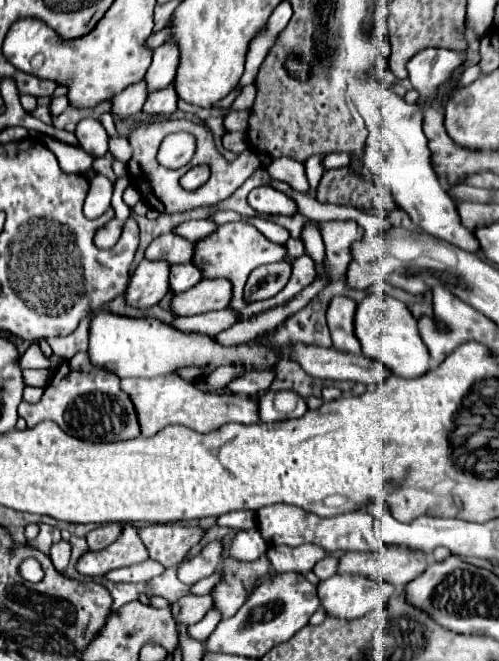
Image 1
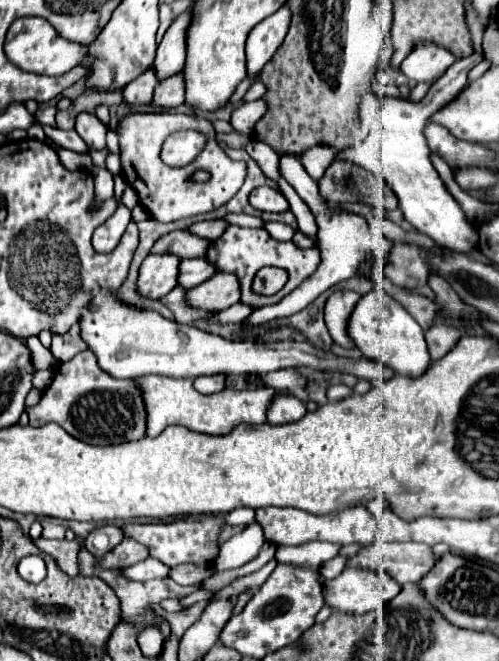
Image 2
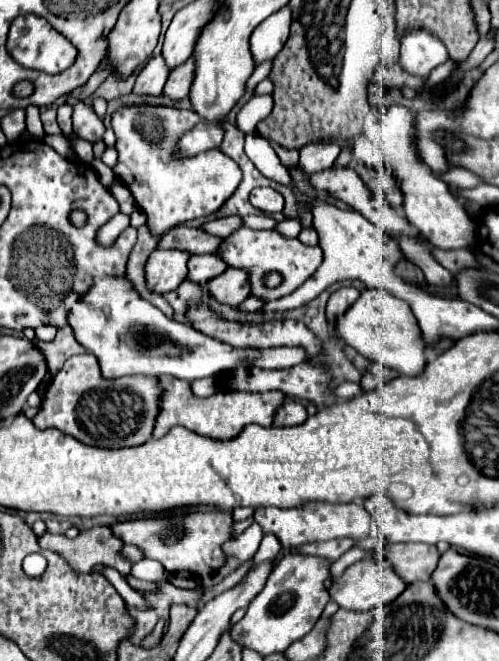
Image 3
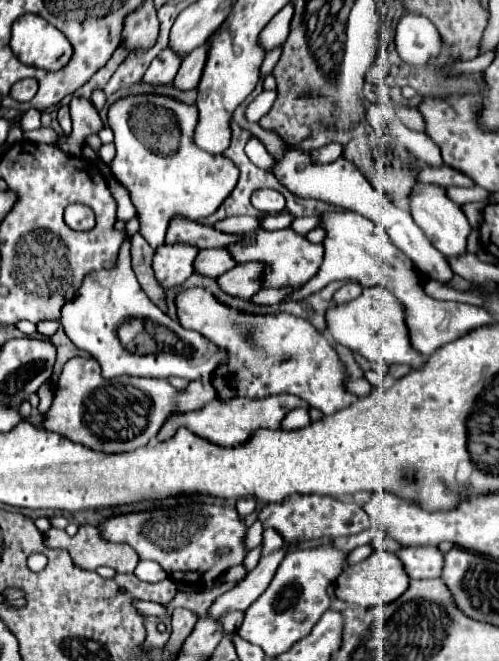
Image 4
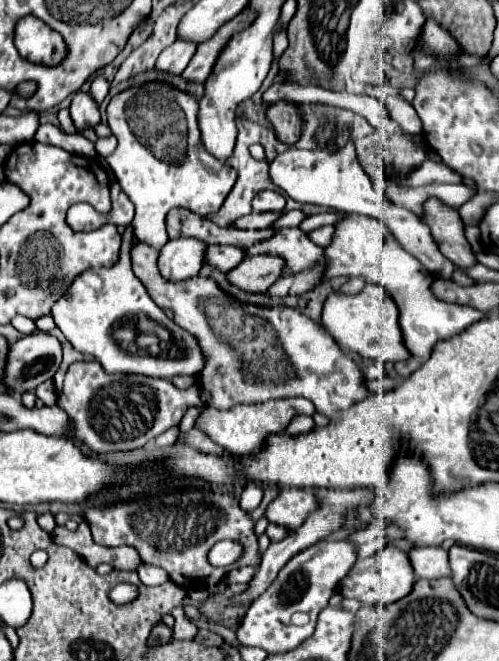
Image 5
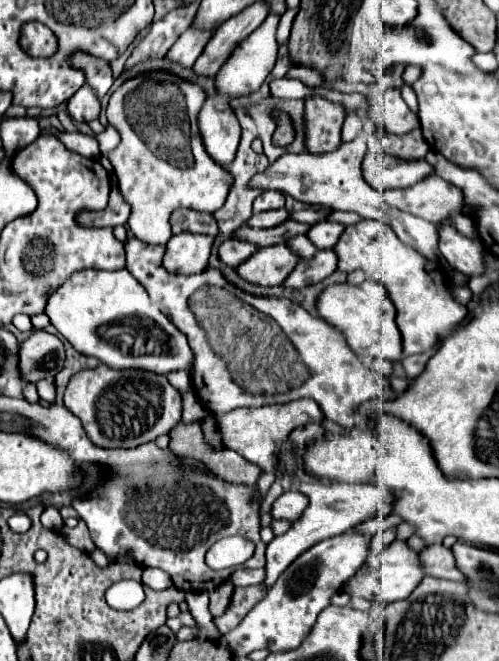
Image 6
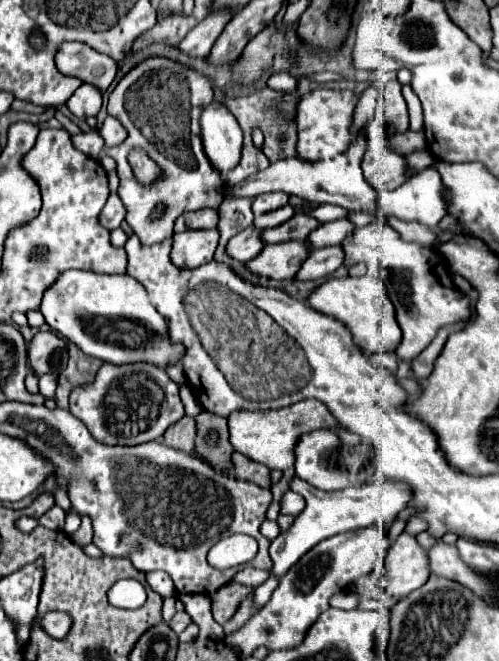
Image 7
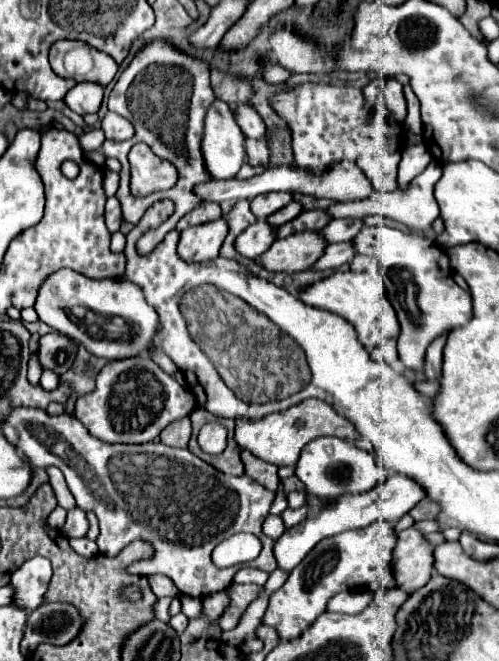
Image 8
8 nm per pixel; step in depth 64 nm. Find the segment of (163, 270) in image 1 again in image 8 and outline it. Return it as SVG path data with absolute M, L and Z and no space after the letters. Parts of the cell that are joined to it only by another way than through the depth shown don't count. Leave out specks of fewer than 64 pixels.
M218 218L216 222L190 226L180 234L178 256L186 262L208 262L218 256L218 250L226 238L226 222Z

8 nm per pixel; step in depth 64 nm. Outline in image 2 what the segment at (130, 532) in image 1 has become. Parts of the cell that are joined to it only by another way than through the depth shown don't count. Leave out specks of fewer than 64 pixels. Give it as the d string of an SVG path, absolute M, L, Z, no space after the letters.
M124 538L116 548L98 558L98 566L104 570L120 570L148 558L146 546L138 544L134 538Z

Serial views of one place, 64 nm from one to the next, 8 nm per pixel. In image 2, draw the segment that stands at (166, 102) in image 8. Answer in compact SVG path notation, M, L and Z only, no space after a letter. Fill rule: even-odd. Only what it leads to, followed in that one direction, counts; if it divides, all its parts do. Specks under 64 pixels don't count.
M130 114L120 122L118 136L122 140L122 174L126 182L136 190L140 204L150 212L158 222L172 222L188 218L194 214L204 214L226 204L244 184L246 162L230 160L216 142L216 132L212 124L198 116L186 114ZM178 130L196 130L206 136L206 148L182 168L170 168L160 160L160 148L168 134ZM194 170L208 170L210 180L202 184L188 182L188 176Z

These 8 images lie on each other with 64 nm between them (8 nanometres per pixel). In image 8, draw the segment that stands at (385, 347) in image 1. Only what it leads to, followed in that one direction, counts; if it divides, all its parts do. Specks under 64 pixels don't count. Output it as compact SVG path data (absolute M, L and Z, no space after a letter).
M350 270L348 272L334 272L332 276L316 282L310 288L306 288L304 292L300 292L300 300L306 302L308 306L334 312L334 314L342 316L344 320L348 320L354 326L360 344L368 352L372 352L382 340L398 338L396 312L394 312L390 300L386 298L380 278L370 272L360 272L360 274L350 272Z

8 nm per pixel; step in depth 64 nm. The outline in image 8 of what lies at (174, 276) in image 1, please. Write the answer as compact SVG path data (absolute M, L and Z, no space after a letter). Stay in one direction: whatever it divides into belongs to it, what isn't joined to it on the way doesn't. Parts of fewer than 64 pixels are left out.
M256 222L250 228L246 228L242 236L238 236L238 240L234 242L234 248L238 254L246 258L258 258L262 252L270 248L272 242L274 242L274 228L270 224Z

